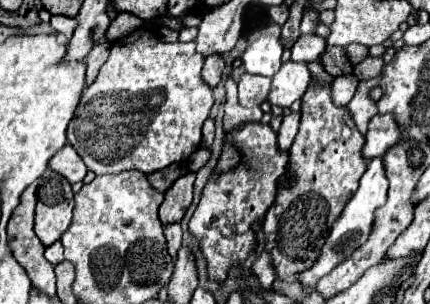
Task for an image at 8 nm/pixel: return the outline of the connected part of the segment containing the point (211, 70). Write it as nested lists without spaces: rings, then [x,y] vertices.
[[[209,56],[205,58],[205,66],[203,66],[203,72],[201,72],[201,78],[203,82],[209,86],[209,88],[215,88],[221,80],[221,72],[223,72],[223,58],[221,56]]]

